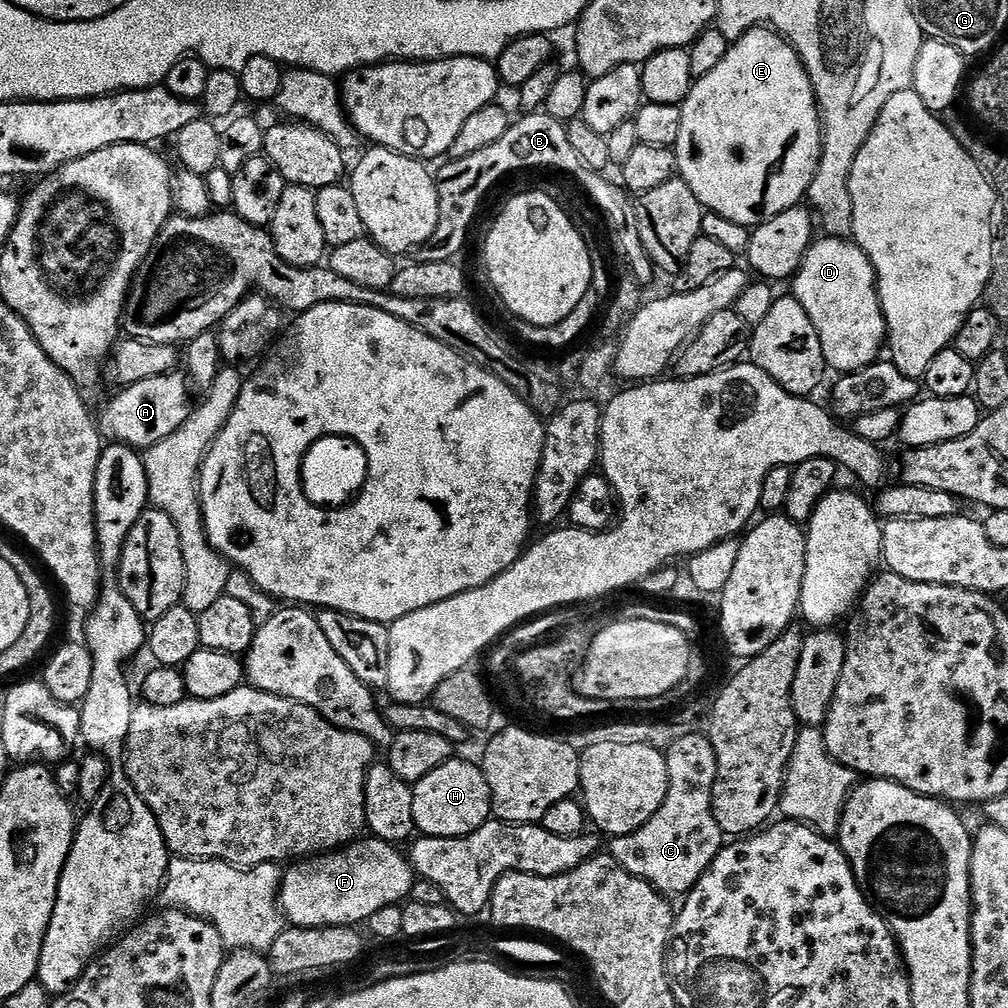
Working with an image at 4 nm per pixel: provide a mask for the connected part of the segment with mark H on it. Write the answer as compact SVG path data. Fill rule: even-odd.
M453 758L426 774L412 789L414 822L420 836L458 838L478 830L492 816L492 795L479 763Z

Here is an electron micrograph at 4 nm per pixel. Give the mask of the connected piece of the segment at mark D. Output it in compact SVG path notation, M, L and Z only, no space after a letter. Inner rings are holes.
M820 238L809 247L800 262L800 268L795 276L791 277L791 295L810 314L810 322L814 322L814 330L818 330L818 338L822 342L822 354L825 365L832 368L836 374L857 372L868 364L877 363L876 356L886 344L886 329L884 315L880 305L880 295L876 289L876 271L872 268L870 258L854 242L844 238Z

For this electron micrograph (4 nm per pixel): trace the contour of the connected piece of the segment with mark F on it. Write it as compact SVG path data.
M357 839L330 852L293 863L280 882L280 911L293 928L347 928L363 925L391 904L399 905L412 895L414 871L409 857L385 840Z

